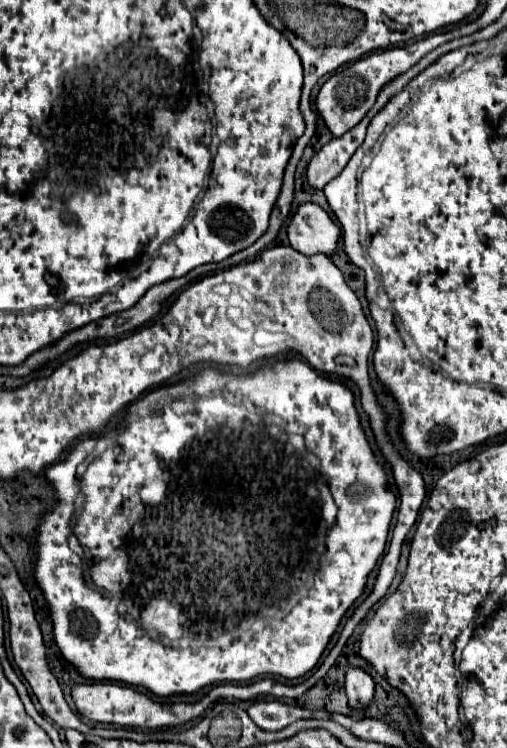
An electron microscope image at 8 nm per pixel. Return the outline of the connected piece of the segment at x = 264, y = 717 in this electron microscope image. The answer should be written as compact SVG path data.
M257 701L247 713L257 727L263 727L263 731L285 729L299 719L331 719L327 711L307 711L301 707L283 705L279 701Z

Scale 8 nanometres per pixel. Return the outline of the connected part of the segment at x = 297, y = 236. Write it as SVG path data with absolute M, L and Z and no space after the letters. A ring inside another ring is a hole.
M315 203L301 205L287 227L289 243L303 255L335 255L341 231L337 223Z

